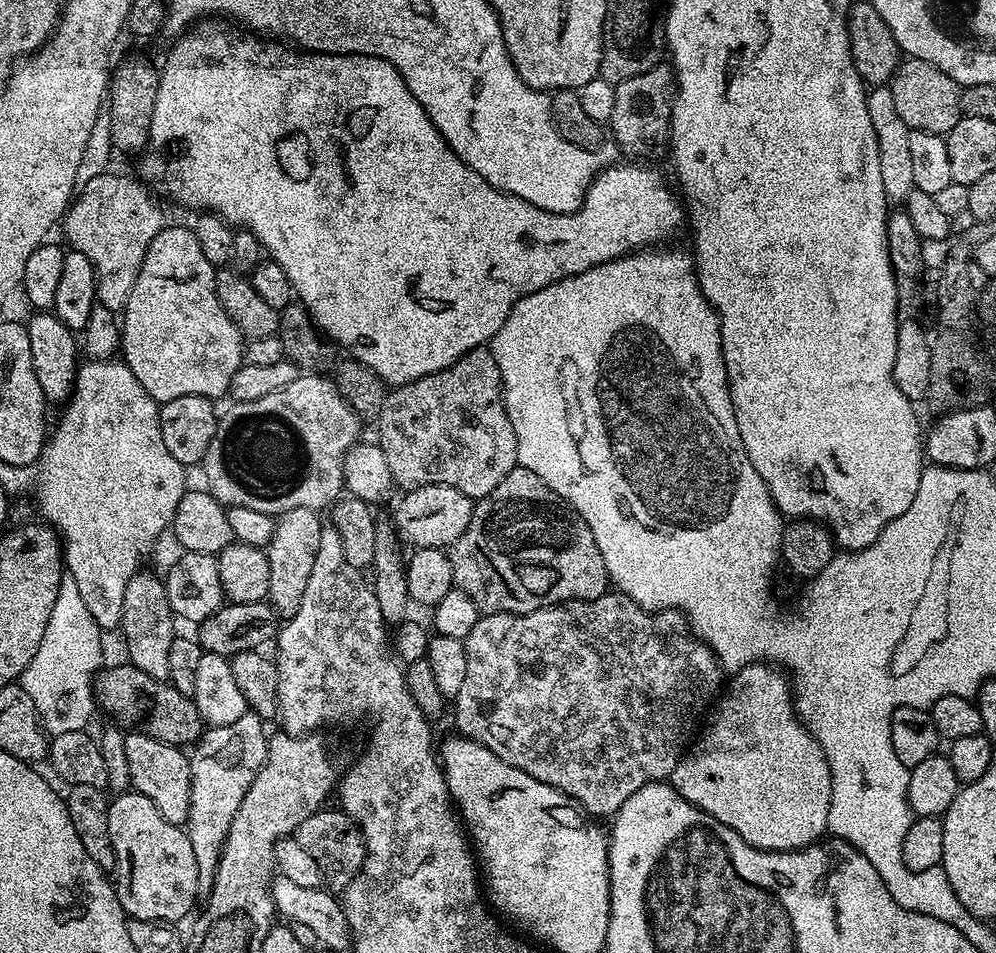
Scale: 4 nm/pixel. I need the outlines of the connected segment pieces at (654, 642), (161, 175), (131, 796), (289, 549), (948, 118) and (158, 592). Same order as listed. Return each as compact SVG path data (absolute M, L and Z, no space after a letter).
M609 590L593 600L565 600L563 604L553 604L550 608L539 608L533 612L490 612L481 615L474 630L470 630L464 645L467 656L466 682L462 682L462 690L454 698L456 724L460 727L457 729L469 739L477 740L482 746L489 748L507 764L538 778L544 784L554 786L560 792L565 792L592 818L611 817L624 805L626 798L630 798L630 794L642 790L642 786L664 782L671 777L676 763L685 751L684 740L693 739L697 731L696 719L703 714L708 703L708 707L713 703L721 687L722 669L716 656L693 632L684 613L677 612L674 608L665 608L655 614L645 612L631 598L622 596L615 590Z
M216 22L197 23L183 33L169 50L164 68L159 69L160 85L154 114L150 118L148 147L139 157L139 179L144 182L164 180L164 192L174 203L200 208L196 210L218 215L229 224L255 234L265 253L282 266L292 284L293 293L299 303L308 309L320 331L343 351L345 348L351 359L374 370L385 385L409 384L418 378L426 378L426 374L446 370L470 350L485 347L494 339L521 296L534 294L566 276L577 276L600 264L609 264L611 260L618 260L645 246L659 245L667 241L664 239L680 223L685 223L686 212L677 193L668 189L667 182L654 169L643 168L640 162L624 162L628 164L620 164L617 168L605 167L593 180L584 196L584 203L576 212L561 214L542 210L522 198L500 192L490 186L482 174L470 170L470 166L466 166L462 158L450 150L446 138L442 138L434 122L430 122L418 98L410 94L402 74L390 62L373 56L306 52L260 34L244 34L241 40L236 40L230 29L212 23Z
M135 790L121 792L111 797L108 805L108 825L110 842L116 855L114 887L116 897L124 908L125 917L133 920L155 920L157 922L177 922L192 907L197 907L196 899L201 895L198 890L198 862L190 846L187 831L181 825L162 818L158 806L146 798L146 794Z
M295 508L281 512L276 520L276 530L266 549L270 562L267 603L271 604L281 617L293 616L298 606L302 606L306 582L310 578L310 569L314 567L314 554L318 554L318 542L325 527L320 516L321 513L314 508Z
M905 59L897 68L890 81L890 92L895 109L904 124L911 130L924 133L938 133L946 136L960 120L961 85L955 84L950 77L942 74L930 62Z
M147 570L136 572L126 586L126 598L122 598L120 628L124 632L124 644L128 647L127 659L138 670L142 670L142 674L150 674L150 678L155 680L168 680L170 646L178 635L175 623L177 621L163 579Z

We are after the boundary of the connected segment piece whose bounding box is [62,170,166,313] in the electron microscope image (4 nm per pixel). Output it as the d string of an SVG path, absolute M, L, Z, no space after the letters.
M112 170L99 172L75 193L62 217L62 229L69 249L86 254L96 271L96 294L101 309L119 313L134 290L150 242L166 227L164 212L139 179L115 176Z

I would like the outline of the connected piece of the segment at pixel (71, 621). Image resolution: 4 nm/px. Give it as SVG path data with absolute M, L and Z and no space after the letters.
M65 574L58 586L58 598L54 610L50 610L50 622L46 622L46 634L42 634L38 654L30 658L30 666L26 666L18 681L26 694L30 694L30 702L34 702L34 710L49 737L83 732L89 727L94 709L94 681L105 663L100 636L102 630L94 614L86 610L78 582Z

